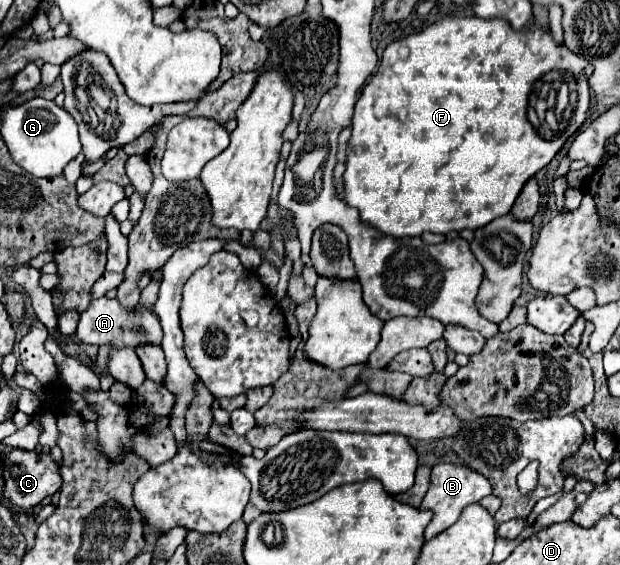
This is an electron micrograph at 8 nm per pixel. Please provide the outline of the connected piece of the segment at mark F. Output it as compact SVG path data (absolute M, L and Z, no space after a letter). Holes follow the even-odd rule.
M445 16L441 20L437 20L435 24L427 26L421 32L415 32L411 36L405 36L401 40L391 42L381 58L381 64L377 66L375 76L371 76L371 80L365 84L359 102L355 104L355 114L353 114L353 136L347 148L347 162L345 162L345 202L353 208L359 210L359 216L363 222L379 228L385 234L391 234L395 238L405 238L405 236L421 236L423 232L435 232L435 234L447 234L451 230L459 232L459 230L477 230L483 228L485 224L489 224L491 220L509 214L515 198L519 196L523 184L533 178L541 168L545 168L553 156L561 150L561 146L565 144L565 140L569 136L573 136L583 122L587 120L587 112L589 112L589 98L591 98L591 90L589 90L589 80L591 76L591 66L577 56L575 52L571 52L565 44L557 44L551 36L551 32L547 28L543 28L537 20L531 20L531 30L523 28L523 30L513 30L505 20L495 20L495 18L457 18L457 16ZM547 72L565 72L571 74L575 78L575 86L577 86L577 102L575 106L567 106L563 112L559 112L557 108L547 110L547 132L537 130L529 118L527 118L527 106L529 106L529 96L533 92L535 82L547 74Z

